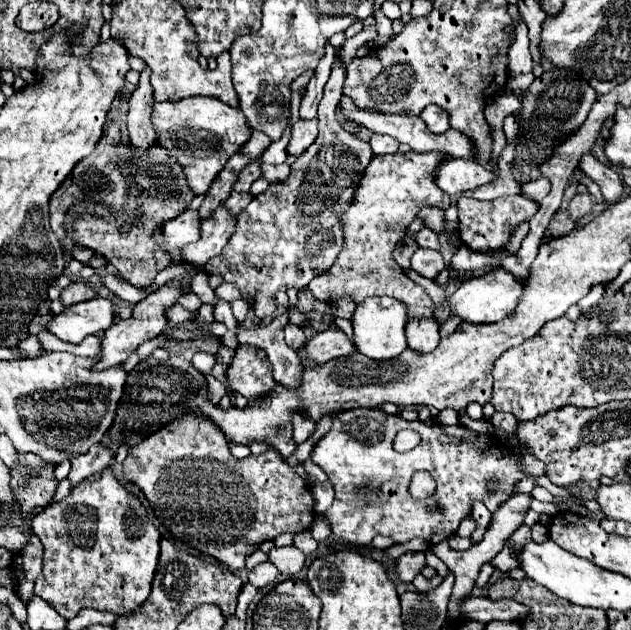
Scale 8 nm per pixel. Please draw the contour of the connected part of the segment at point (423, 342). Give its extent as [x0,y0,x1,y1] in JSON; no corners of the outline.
[406,317,440,351]

